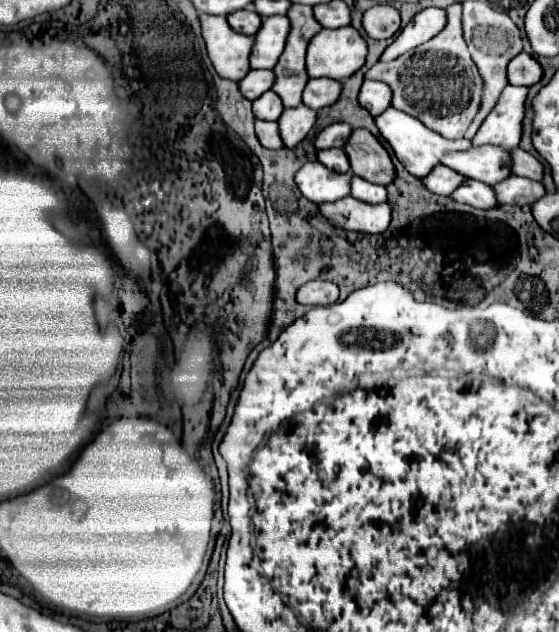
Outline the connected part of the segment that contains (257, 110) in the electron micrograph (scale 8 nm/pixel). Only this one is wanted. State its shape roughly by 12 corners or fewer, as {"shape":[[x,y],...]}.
{"shape":[[274,91],[252,101],[256,119],[278,121],[284,105]]}

